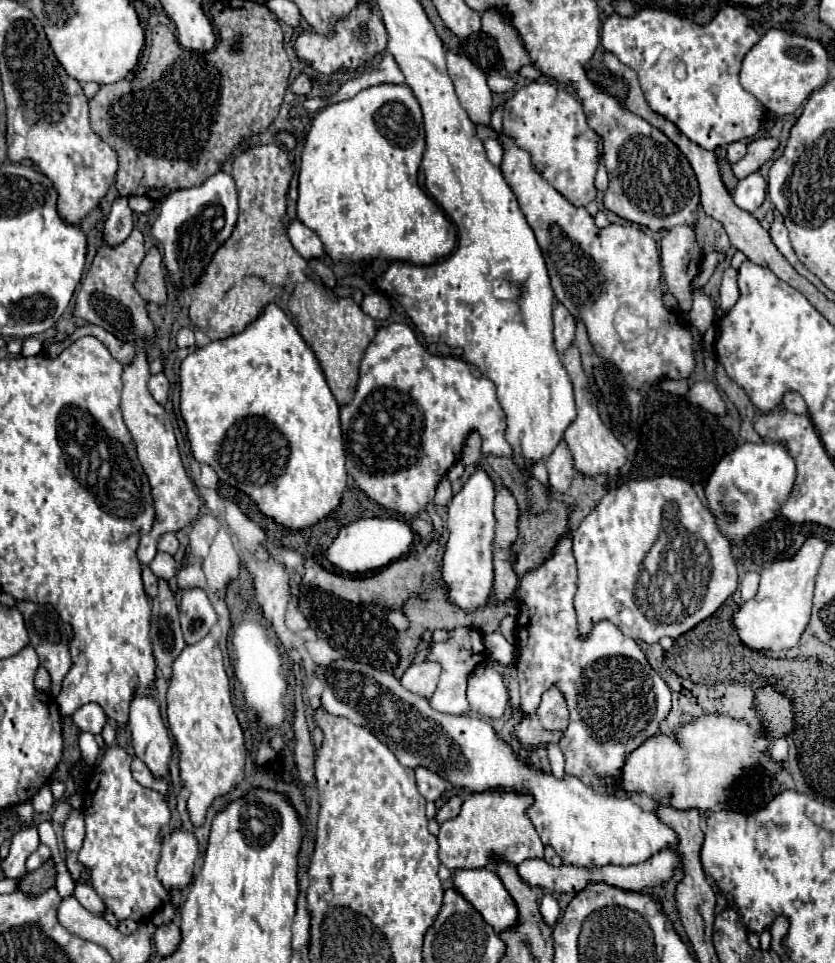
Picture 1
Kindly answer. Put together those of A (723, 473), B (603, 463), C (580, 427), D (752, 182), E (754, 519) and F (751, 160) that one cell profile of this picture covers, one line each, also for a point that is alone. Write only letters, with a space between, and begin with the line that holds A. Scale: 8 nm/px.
A E
B C
D
F

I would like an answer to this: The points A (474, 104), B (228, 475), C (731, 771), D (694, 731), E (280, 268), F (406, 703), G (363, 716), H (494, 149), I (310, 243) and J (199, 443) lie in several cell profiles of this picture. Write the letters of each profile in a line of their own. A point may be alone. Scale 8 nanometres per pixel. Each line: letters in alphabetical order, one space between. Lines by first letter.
A
B J
C D
E
F G
H
I

